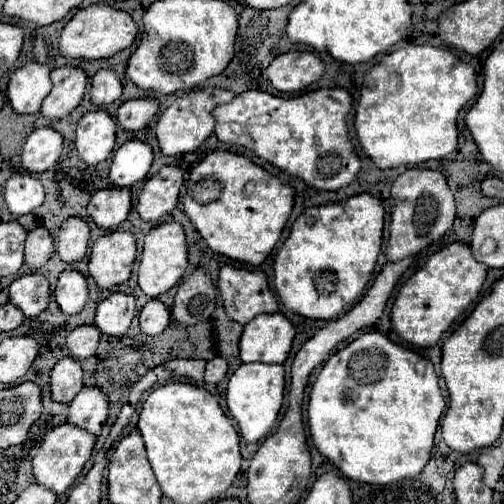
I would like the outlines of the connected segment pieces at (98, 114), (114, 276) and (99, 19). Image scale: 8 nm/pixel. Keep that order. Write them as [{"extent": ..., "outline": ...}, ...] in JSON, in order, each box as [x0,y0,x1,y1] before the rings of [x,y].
[{"extent":[75,111,115,165],"outline":[[[89,111],[75,131],[75,149],[87,165],[107,161],[115,147],[115,121],[105,111]]]},{"extent":[89,231,137,289],"outline":[[[113,231],[99,237],[93,243],[89,257],[89,275],[99,289],[115,289],[123,285],[129,275],[137,255],[135,237],[127,231]]]},{"extent":[59,3,137,61],"outline":[[[107,3],[89,5],[87,9],[79,9],[73,15],[73,19],[63,27],[59,37],[59,51],[69,59],[81,59],[81,61],[107,59],[131,47],[131,43],[135,41],[135,35],[137,35],[137,25],[129,13],[113,9]]]}]

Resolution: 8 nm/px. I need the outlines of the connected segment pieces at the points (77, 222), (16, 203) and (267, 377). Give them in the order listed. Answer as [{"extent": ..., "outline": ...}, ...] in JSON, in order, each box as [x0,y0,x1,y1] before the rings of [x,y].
[{"extent":[57,219,89,265],"outline":[[[67,219],[57,235],[57,253],[63,263],[71,265],[83,259],[89,245],[89,225],[83,219]]]},{"extent":[5,173,45,215],"outline":[[[15,173],[5,187],[5,203],[13,215],[27,215],[37,209],[45,199],[45,191],[39,179],[23,173]]]},{"extent":[227,363,285,443],"outline":[[[243,363],[237,367],[237,371],[229,377],[227,383],[227,407],[231,417],[237,421],[241,437],[249,443],[257,443],[263,439],[273,423],[277,421],[281,403],[285,393],[285,377],[281,365],[265,365],[265,363]]]}]

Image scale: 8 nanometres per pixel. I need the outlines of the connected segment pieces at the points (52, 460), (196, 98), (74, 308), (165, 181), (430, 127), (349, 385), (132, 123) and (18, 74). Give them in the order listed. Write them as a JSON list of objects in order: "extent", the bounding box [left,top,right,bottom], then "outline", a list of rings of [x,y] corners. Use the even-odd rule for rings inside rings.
[{"extent":[33,423,95,495],"outline":[[[63,423],[55,429],[51,429],[37,455],[33,457],[33,477],[39,485],[43,485],[45,489],[53,491],[55,495],[63,495],[77,479],[77,475],[81,473],[81,469],[85,467],[85,463],[89,461],[91,453],[93,453],[93,445],[95,445],[95,437],[87,435],[85,431],[79,431],[75,427],[69,427],[69,423]]]},{"extent":[155,87,235,157],"outline":[[[207,87],[207,89],[195,89],[185,93],[183,97],[179,97],[175,103],[177,105],[169,105],[157,125],[155,125],[155,135],[159,141],[159,149],[165,157],[181,157],[185,153],[195,151],[211,133],[215,127],[215,119],[211,117],[211,111],[221,105],[221,103],[229,103],[235,95],[231,91],[225,89],[217,89],[217,87]]]},{"extent":[53,269,89,315],"outline":[[[65,269],[65,271],[59,275],[59,279],[57,279],[53,297],[55,297],[59,309],[61,309],[65,315],[75,315],[75,313],[79,313],[79,311],[85,307],[87,297],[89,297],[85,277],[83,277],[81,273],[77,273],[77,271]]]},{"extent":[137,167,183,221],"outline":[[[177,167],[159,169],[143,185],[137,197],[137,213],[143,221],[163,221],[177,205],[183,185],[183,171]]]},{"extent":[353,45,477,169],"outline":[[[415,45],[405,49],[395,49],[387,53],[381,63],[377,63],[363,79],[353,127],[357,141],[365,155],[379,169],[413,167],[425,161],[443,159],[457,147],[457,113],[461,107],[473,99],[477,93],[475,71],[463,63],[455,53],[435,49],[433,45]]]},{"extent":[307,333,445,485],"outline":[[[365,333],[351,341],[345,349],[329,357],[319,371],[307,407],[307,423],[315,449],[327,457],[345,479],[371,485],[389,485],[415,477],[431,459],[435,429],[445,411],[435,369],[429,359],[405,349],[381,333]]]},{"extent":[117,99,159,131],"outline":[[[133,99],[133,101],[125,101],[119,109],[117,109],[117,123],[121,125],[123,131],[141,131],[145,129],[155,113],[157,113],[159,105],[153,99]]]},{"extent":[7,63,51,113],"outline":[[[25,63],[17,69],[7,85],[7,99],[15,113],[37,113],[45,95],[51,91],[49,67],[39,63]]]}]

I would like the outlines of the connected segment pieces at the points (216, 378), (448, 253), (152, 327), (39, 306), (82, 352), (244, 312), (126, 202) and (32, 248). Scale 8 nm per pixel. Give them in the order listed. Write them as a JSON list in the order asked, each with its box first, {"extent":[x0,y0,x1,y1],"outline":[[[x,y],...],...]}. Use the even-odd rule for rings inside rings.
[{"extent":[205,357,227,383],"outline":[[[215,357],[211,361],[207,361],[205,367],[205,383],[219,383],[227,373],[227,361],[223,357]]]},{"extent":[391,243,487,347],"outline":[[[451,243],[437,251],[397,293],[391,307],[393,331],[413,347],[433,347],[441,341],[443,333],[463,315],[463,311],[475,301],[487,275],[487,265],[473,259],[471,249],[465,243]]]},{"extent":[139,299,169,335],"outline":[[[151,299],[139,313],[139,329],[145,335],[159,335],[169,325],[169,309],[157,301]]]},{"extent":[9,273,49,317],"outline":[[[39,273],[23,275],[9,285],[9,303],[15,305],[25,317],[37,317],[43,313],[49,299],[49,283]]]},{"extent":[67,325,99,359],"outline":[[[83,325],[83,327],[77,327],[73,329],[67,339],[67,349],[69,349],[69,355],[73,359],[87,359],[87,357],[93,357],[95,355],[95,349],[97,349],[97,343],[99,343],[99,331],[97,327],[93,325]]]},{"extent":[217,265,279,325],"outline":[[[223,265],[219,269],[217,289],[223,297],[227,317],[239,325],[247,325],[253,317],[261,313],[275,313],[279,309],[277,299],[269,289],[267,277],[261,271]]]},{"extent":[87,187,131,229],"outline":[[[113,187],[97,191],[89,205],[87,215],[101,229],[117,229],[129,215],[131,209],[131,191],[127,187]]]},{"extent":[25,227,55,271],"outline":[[[37,227],[27,235],[25,241],[25,265],[31,271],[37,271],[51,259],[53,251],[55,251],[55,243],[51,235],[43,227]]]}]

